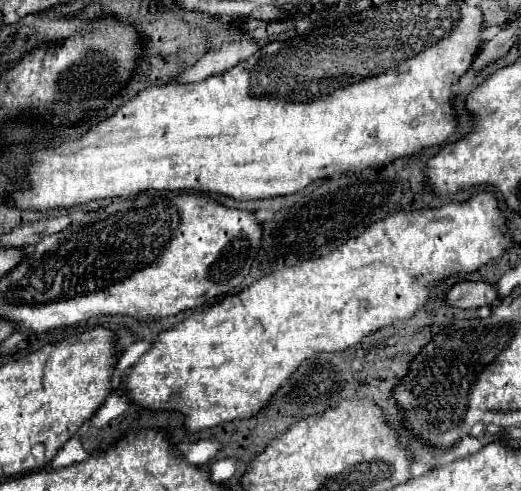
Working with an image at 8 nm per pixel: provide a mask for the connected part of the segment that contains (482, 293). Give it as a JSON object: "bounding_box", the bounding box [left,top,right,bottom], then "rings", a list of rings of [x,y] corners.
{"bounding_box":[447,282,499,308],"rings":[[[459,282],[447,294],[447,304],[455,308],[479,308],[491,306],[491,302],[499,298],[497,286],[487,282]]]}

